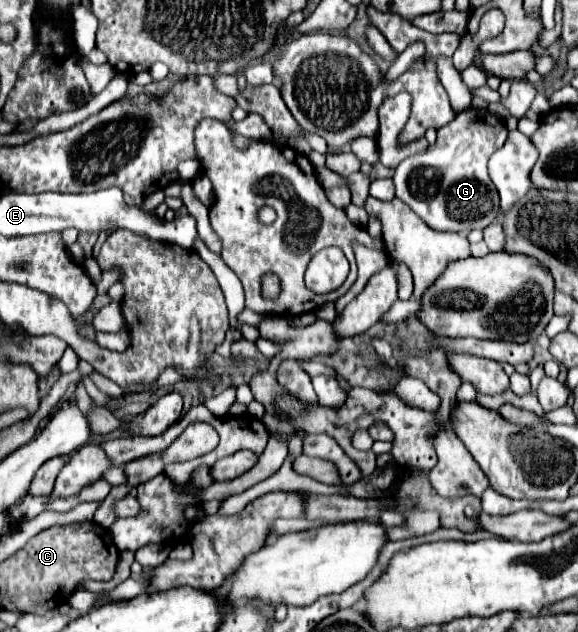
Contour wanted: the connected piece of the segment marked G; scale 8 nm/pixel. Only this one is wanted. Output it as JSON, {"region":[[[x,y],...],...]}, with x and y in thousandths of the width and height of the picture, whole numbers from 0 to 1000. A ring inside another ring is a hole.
{"region":[[[808,171],[787,184],[773,199],[756,206],[756,225],[742,231],[735,241],[725,241],[704,253],[697,253],[680,275],[680,291],[683,291],[683,310],[708,323],[715,335],[749,364],[770,364],[770,367],[815,367],[818,361],[836,364],[849,351],[856,351],[863,339],[863,310],[860,297],[853,297],[853,288],[846,285],[843,275],[843,256],[860,241],[874,222],[877,222],[877,199],[874,193],[860,184],[849,180],[846,174],[825,174],[825,171]]]}

